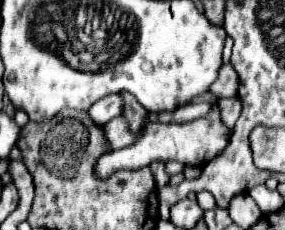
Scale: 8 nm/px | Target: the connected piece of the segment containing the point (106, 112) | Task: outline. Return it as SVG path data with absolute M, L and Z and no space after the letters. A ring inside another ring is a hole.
M110 94L110 96L104 96L102 100L94 102L90 108L88 108L88 114L90 118L96 122L96 124L106 124L108 120L120 116L122 112L122 98L118 94Z

